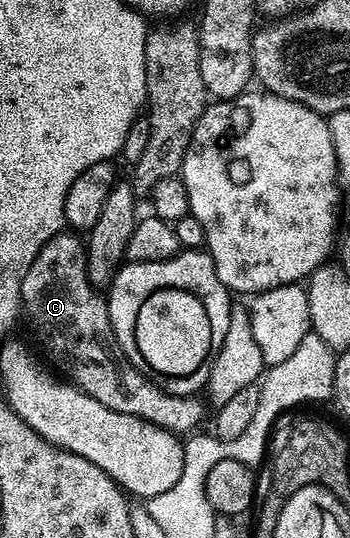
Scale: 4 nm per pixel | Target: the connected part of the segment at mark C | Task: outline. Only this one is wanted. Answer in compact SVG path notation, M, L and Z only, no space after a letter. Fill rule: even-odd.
M59 233L51 237L42 246L40 253L36 253L28 273L24 273L22 278L20 311L24 319L26 315L30 322L31 333L38 338L38 343L46 350L47 357L67 375L63 376L85 395L100 401L100 405L116 413L140 417L152 425L163 427L165 431L173 431L179 437L193 432L197 428L194 426L202 419L202 407L197 403L197 398L189 395L169 395L163 387L157 387L144 373L137 371L132 361L128 361L110 324L107 300L98 296L101 294L91 285L90 278L86 275L85 242L77 234L66 234Z

